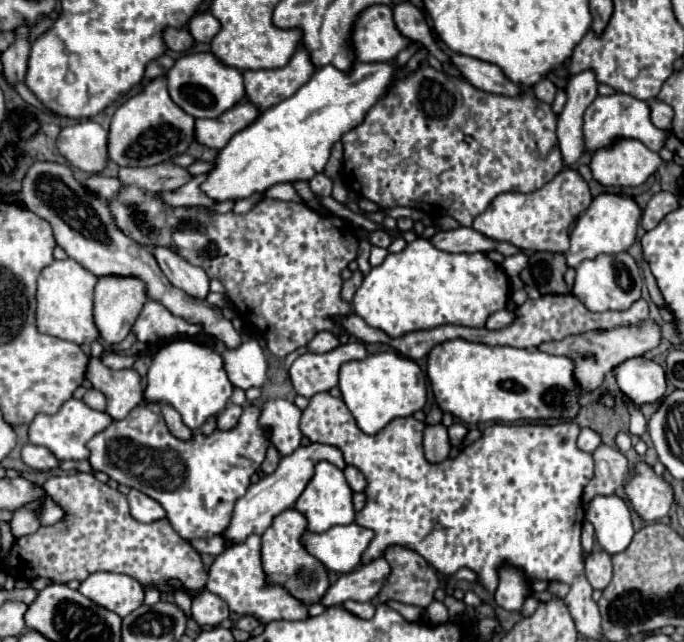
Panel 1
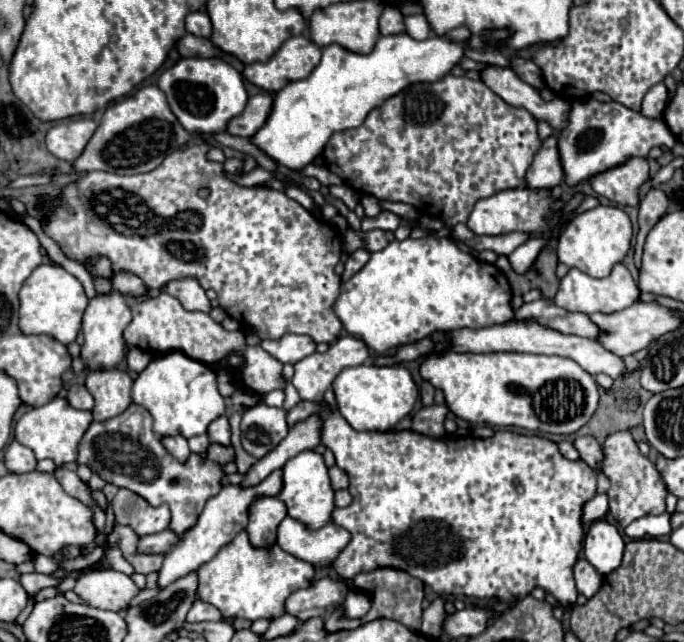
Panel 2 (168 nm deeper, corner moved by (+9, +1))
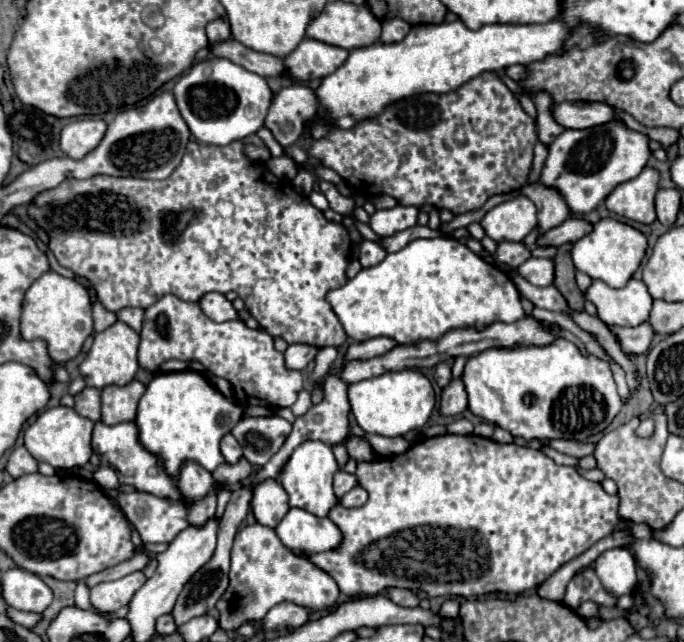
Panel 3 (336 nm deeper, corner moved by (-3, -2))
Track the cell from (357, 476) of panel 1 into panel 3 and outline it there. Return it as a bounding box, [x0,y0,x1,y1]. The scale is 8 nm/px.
[334,470,358,498]

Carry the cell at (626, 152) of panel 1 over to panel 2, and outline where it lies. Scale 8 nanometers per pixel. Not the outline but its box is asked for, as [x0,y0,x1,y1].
[590,157,648,207]

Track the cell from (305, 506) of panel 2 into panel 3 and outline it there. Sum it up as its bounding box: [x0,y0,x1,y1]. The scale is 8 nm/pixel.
[280,440,338,518]

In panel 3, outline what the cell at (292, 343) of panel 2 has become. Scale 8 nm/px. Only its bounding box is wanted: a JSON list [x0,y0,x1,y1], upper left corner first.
[284,344,318,370]

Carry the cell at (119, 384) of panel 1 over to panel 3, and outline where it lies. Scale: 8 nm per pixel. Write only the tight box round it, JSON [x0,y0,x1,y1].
[102,380,144,424]

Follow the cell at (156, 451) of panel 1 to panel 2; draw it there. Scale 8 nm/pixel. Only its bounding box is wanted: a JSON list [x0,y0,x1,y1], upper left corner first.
[76,407,234,533]

